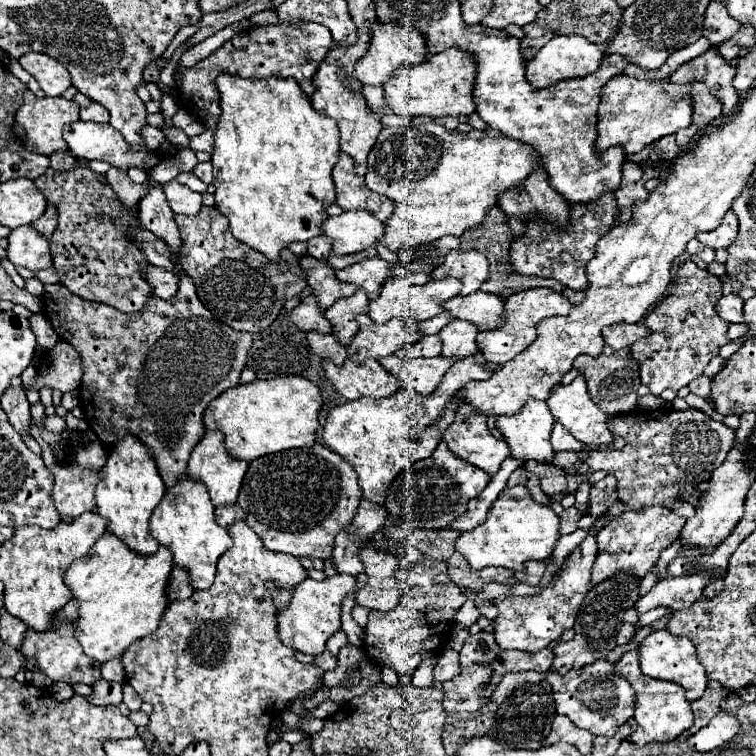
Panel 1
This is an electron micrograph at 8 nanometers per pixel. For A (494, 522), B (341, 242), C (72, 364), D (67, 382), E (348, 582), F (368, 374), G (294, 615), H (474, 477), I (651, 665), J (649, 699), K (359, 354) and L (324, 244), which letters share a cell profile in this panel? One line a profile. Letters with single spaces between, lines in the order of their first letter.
A
B
C D
E G
F
H
I
J
K
L

